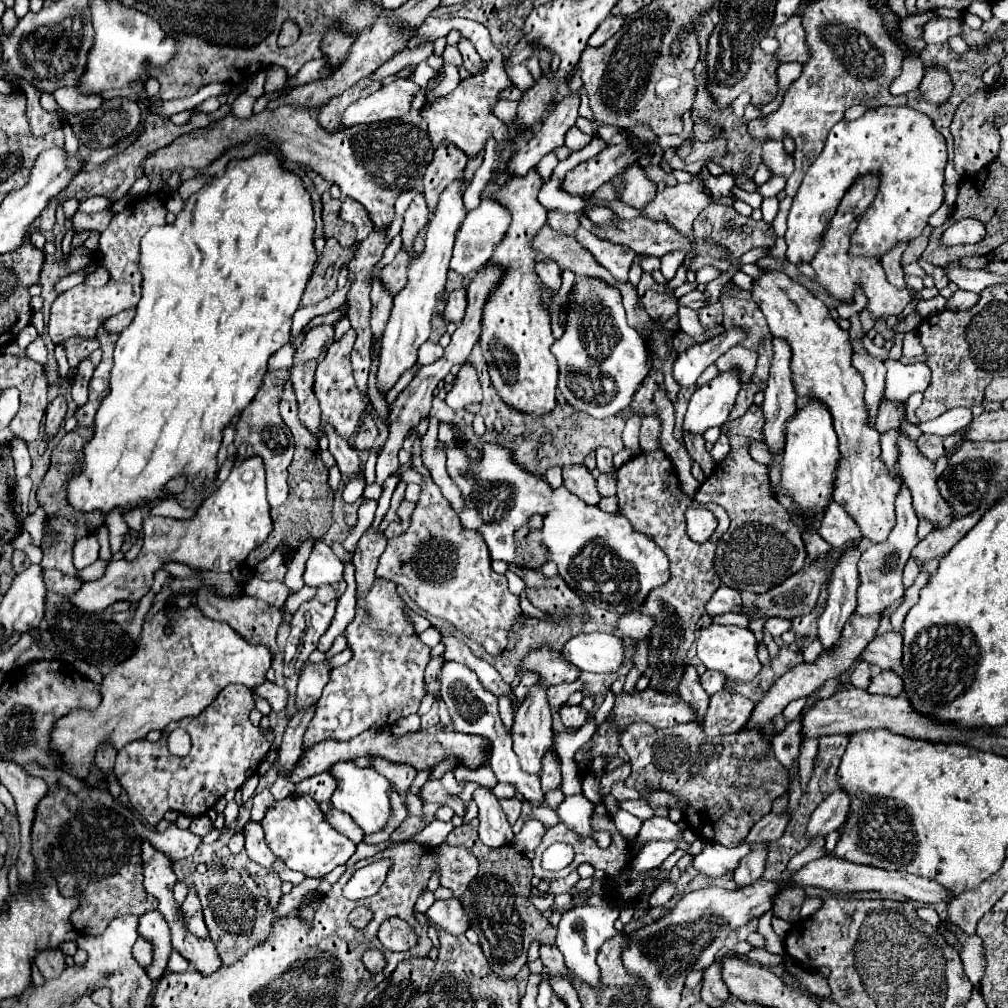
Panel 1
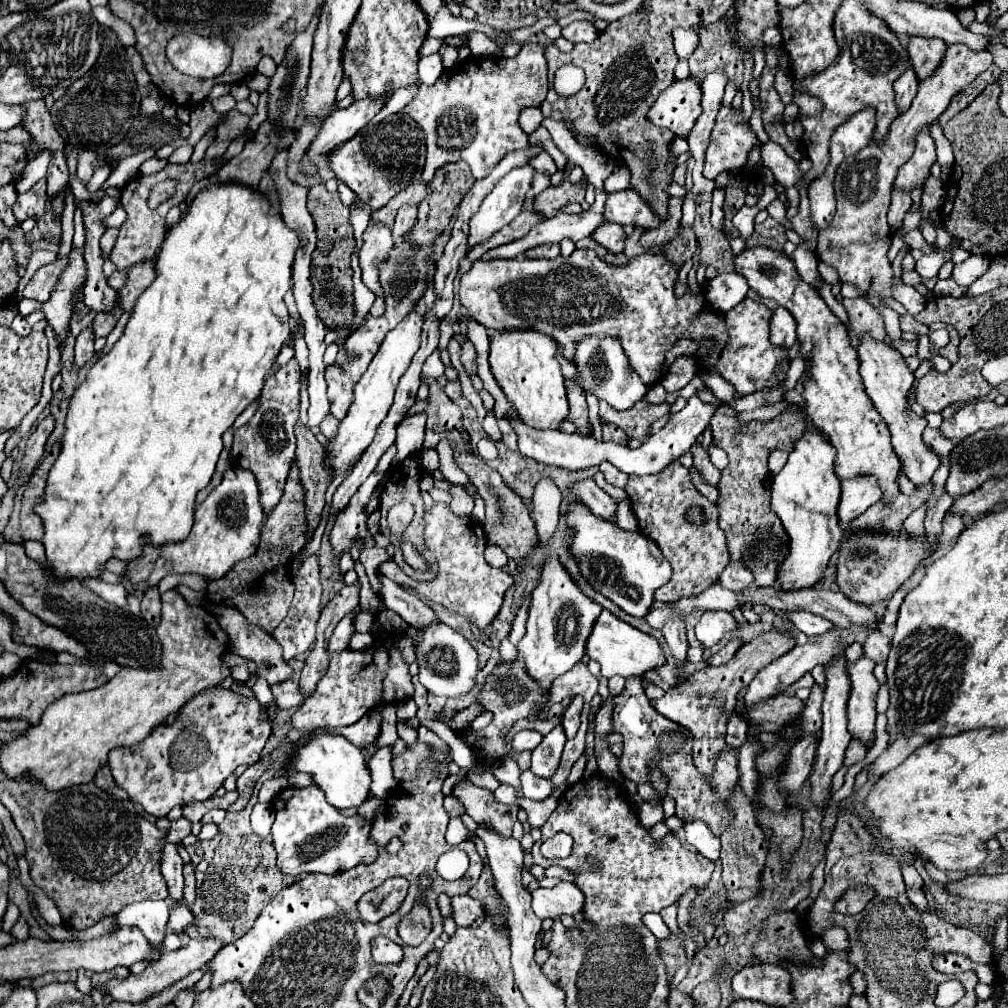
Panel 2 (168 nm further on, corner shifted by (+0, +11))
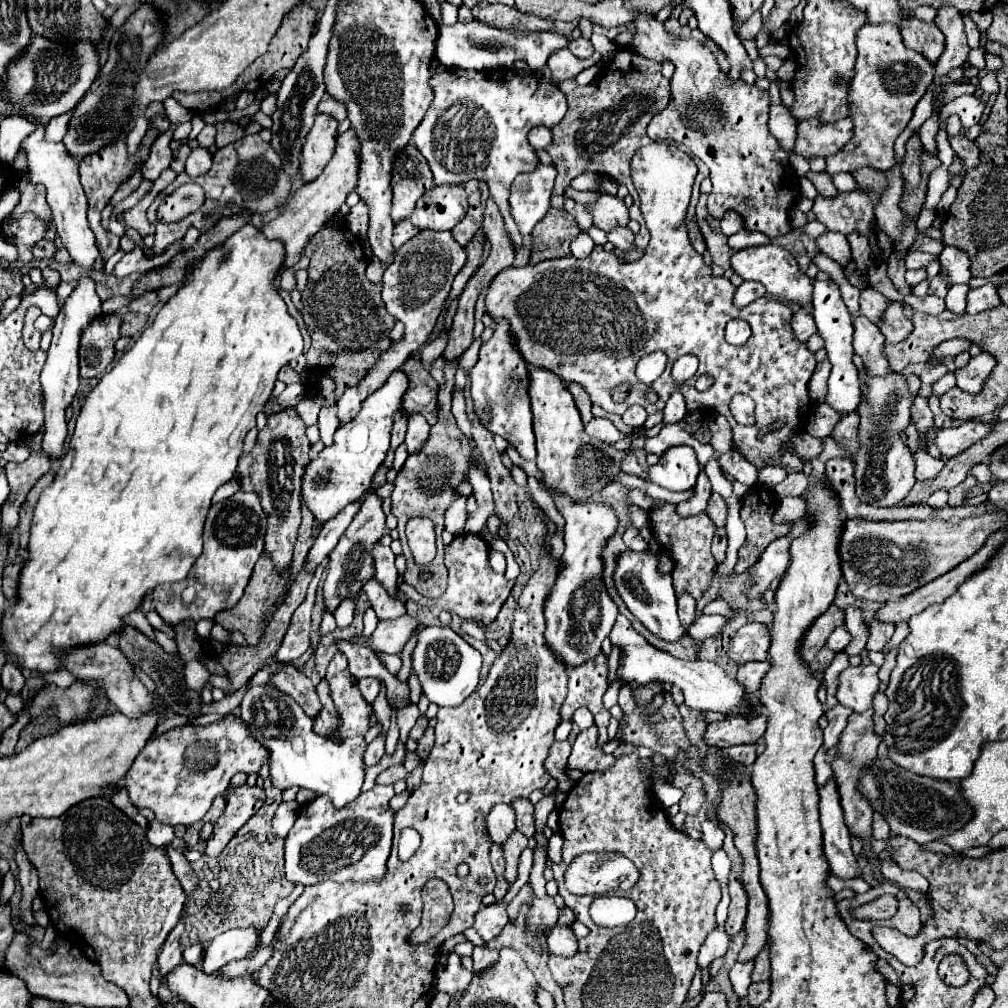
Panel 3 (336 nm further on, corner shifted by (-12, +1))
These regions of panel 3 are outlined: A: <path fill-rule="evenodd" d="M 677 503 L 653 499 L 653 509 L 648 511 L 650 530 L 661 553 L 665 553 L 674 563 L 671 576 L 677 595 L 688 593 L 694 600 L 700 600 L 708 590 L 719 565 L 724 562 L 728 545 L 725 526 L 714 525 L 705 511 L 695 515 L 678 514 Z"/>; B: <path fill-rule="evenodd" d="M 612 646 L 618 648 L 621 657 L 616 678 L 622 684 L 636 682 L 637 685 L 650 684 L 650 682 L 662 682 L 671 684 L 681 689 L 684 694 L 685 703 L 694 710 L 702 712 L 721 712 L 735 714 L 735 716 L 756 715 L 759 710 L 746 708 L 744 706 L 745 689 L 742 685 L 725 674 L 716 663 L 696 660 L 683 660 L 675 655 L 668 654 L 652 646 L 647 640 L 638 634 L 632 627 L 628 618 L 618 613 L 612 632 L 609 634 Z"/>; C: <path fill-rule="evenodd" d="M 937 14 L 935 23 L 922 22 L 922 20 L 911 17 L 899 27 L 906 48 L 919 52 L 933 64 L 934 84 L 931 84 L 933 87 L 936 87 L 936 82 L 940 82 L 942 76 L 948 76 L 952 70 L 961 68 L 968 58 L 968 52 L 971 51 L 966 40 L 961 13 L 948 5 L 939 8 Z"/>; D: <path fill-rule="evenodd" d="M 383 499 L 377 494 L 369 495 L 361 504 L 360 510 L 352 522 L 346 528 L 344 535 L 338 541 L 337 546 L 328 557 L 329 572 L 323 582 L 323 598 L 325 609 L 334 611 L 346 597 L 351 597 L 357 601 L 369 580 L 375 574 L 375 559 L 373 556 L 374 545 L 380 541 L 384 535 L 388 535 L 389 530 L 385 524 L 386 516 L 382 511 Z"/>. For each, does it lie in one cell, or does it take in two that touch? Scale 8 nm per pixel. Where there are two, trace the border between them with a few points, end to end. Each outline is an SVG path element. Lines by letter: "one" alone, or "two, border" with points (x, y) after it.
A: two, border (717, 527), (710, 548), (711, 554), (718, 565)
B: one
C: two, border (935, 22), (937, 28), (944, 36), (944, 47), (934, 65)
D: one

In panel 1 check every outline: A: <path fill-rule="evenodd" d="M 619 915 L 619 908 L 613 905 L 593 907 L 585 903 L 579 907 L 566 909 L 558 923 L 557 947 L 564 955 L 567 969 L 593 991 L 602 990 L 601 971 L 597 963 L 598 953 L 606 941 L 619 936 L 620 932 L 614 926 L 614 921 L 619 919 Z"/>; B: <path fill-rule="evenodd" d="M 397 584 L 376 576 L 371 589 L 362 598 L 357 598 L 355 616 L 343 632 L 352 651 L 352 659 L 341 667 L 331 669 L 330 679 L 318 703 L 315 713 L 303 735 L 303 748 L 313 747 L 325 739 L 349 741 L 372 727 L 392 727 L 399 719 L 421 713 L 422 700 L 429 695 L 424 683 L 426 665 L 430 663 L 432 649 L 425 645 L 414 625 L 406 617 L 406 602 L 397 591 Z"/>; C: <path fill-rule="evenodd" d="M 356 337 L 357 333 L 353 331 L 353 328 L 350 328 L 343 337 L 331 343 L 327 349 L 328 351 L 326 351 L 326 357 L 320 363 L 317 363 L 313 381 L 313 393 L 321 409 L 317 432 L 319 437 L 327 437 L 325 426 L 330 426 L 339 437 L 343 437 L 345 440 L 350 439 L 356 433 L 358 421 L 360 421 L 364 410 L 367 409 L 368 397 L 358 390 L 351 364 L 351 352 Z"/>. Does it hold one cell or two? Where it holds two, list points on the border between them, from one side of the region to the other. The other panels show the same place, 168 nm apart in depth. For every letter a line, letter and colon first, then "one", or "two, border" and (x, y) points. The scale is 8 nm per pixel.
A: one
B: one
C: one

